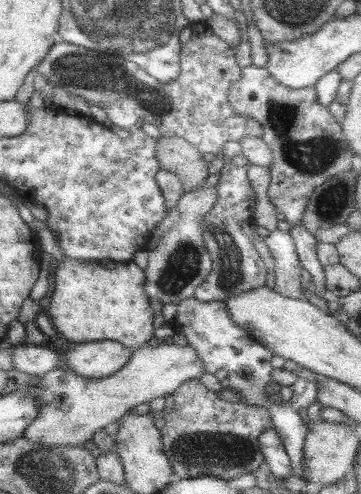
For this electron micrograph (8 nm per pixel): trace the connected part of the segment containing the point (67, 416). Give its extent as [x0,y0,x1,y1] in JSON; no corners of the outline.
[25,342,207,448]

